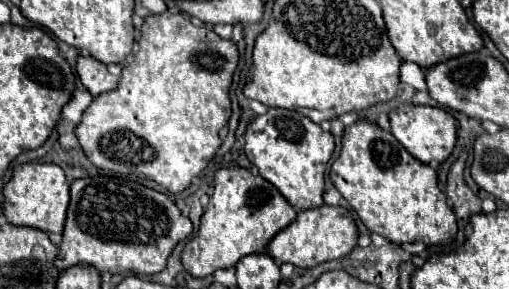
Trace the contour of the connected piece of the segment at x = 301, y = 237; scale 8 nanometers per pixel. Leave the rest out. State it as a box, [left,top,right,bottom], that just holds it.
[267,205,359,269]

